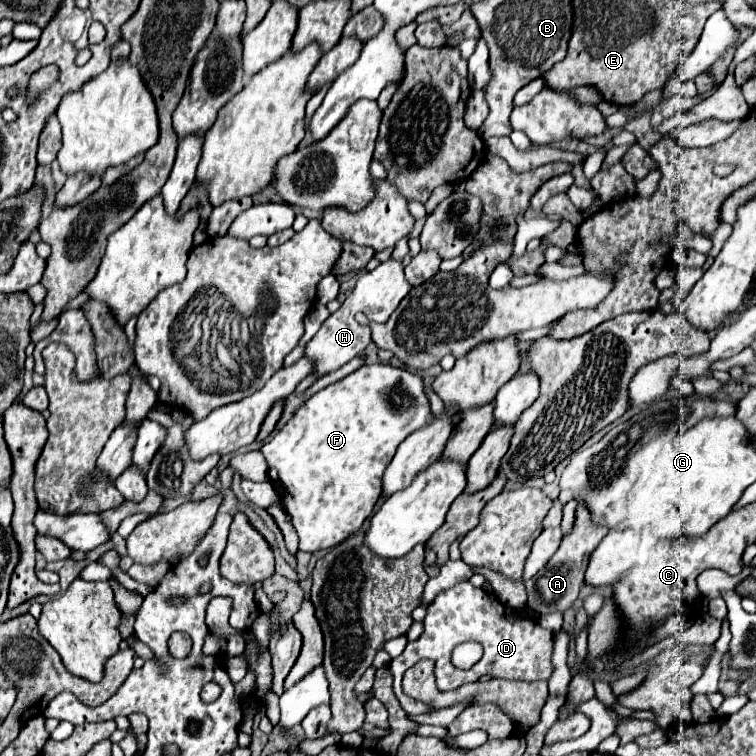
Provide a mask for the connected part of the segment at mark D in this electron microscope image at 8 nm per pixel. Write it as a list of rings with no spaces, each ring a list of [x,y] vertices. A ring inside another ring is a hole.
[[[468,580],[460,582],[436,596],[432,606],[428,608],[426,620],[424,620],[424,632],[416,642],[408,642],[406,650],[390,662],[390,670],[394,674],[394,694],[400,700],[402,708],[408,714],[426,714],[432,708],[426,702],[414,700],[406,696],[400,688],[402,676],[408,670],[408,666],[414,666],[422,658],[432,658],[436,662],[436,686],[438,690],[456,690],[462,684],[476,682],[486,674],[498,676],[498,678],[512,678],[512,680],[548,680],[552,674],[552,646],[554,646],[554,634],[546,628],[542,628],[536,620],[530,616],[506,608],[498,598],[490,596],[488,592],[474,588]],[[514,616],[514,618],[512,618]],[[474,640],[482,644],[484,656],[474,668],[470,670],[458,670],[450,662],[450,652],[454,646]]]

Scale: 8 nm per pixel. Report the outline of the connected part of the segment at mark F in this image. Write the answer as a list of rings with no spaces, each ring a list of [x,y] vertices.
[[[364,364],[360,366],[356,372],[352,372],[350,376],[346,376],[344,380],[340,382],[334,382],[330,384],[328,388],[316,392],[294,416],[292,420],[270,440],[266,440],[266,444],[260,448],[260,452],[264,454],[266,462],[268,462],[268,478],[280,498],[280,502],[286,506],[290,518],[292,518],[292,526],[296,528],[296,534],[298,534],[298,550],[300,552],[318,552],[318,550],[328,550],[336,544],[340,544],[342,540],[346,540],[348,536],[352,536],[354,532],[360,530],[360,526],[364,524],[364,520],[372,514],[380,494],[382,494],[382,474],[384,474],[384,468],[390,464],[390,460],[394,458],[394,452],[398,448],[398,444],[408,436],[412,434],[414,430],[422,428],[428,424],[428,418],[430,418],[430,404],[428,404],[428,398],[424,394],[424,382],[418,374],[412,374],[412,372],[406,372],[406,370],[400,370],[400,368],[394,368],[390,364]]]

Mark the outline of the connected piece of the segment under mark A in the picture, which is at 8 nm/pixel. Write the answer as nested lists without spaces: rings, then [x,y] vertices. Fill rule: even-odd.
[[[578,500],[574,526],[568,534],[562,536],[558,552],[550,558],[550,562],[536,576],[532,576],[528,582],[524,582],[524,586],[528,590],[528,608],[536,610],[538,614],[564,612],[566,608],[570,608],[574,604],[574,600],[578,598],[580,588],[584,586],[584,572],[586,572],[586,566],[590,560],[590,554],[600,544],[600,540],[608,534],[608,530],[610,528],[606,528],[606,526],[594,524],[590,518],[588,506],[582,500]]]

